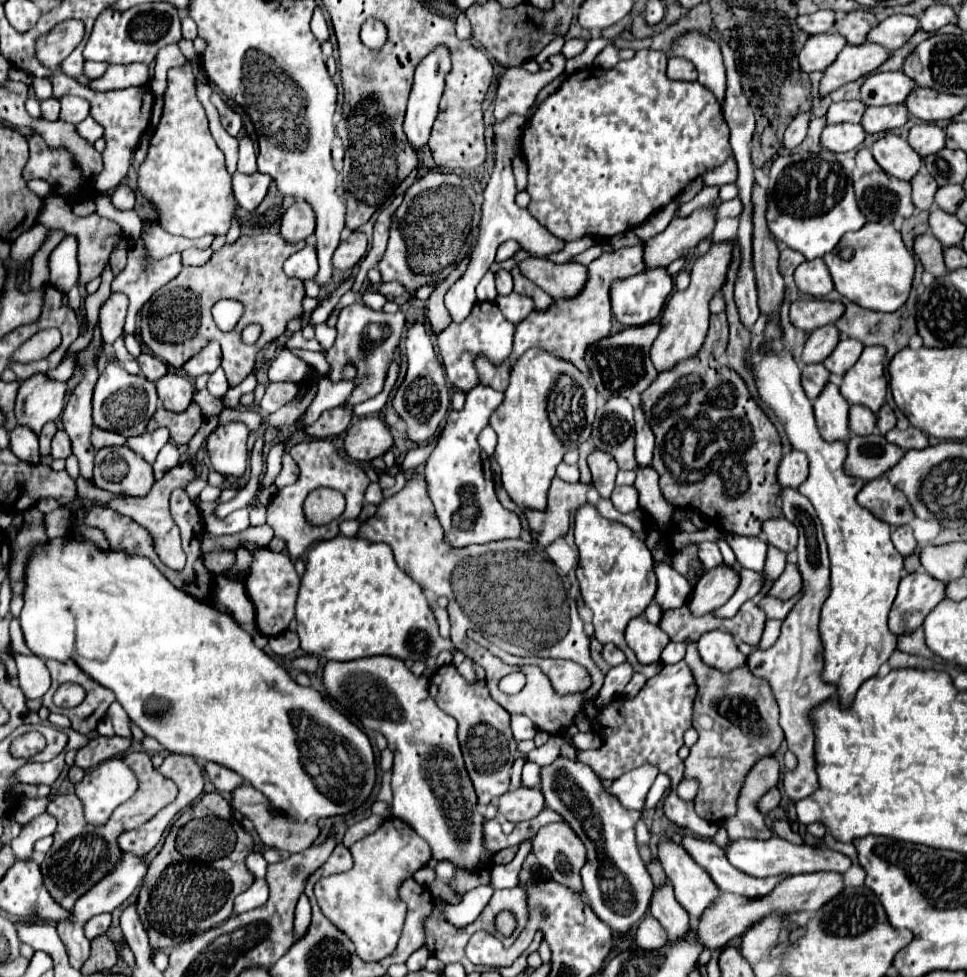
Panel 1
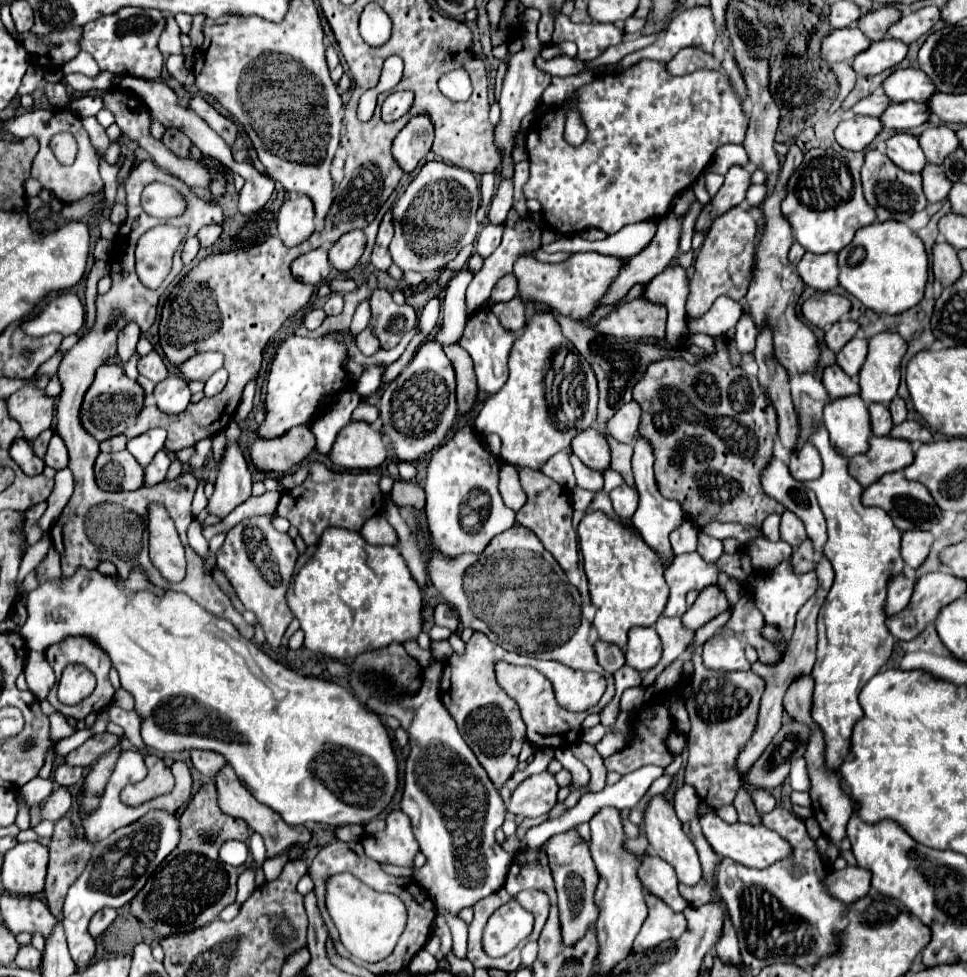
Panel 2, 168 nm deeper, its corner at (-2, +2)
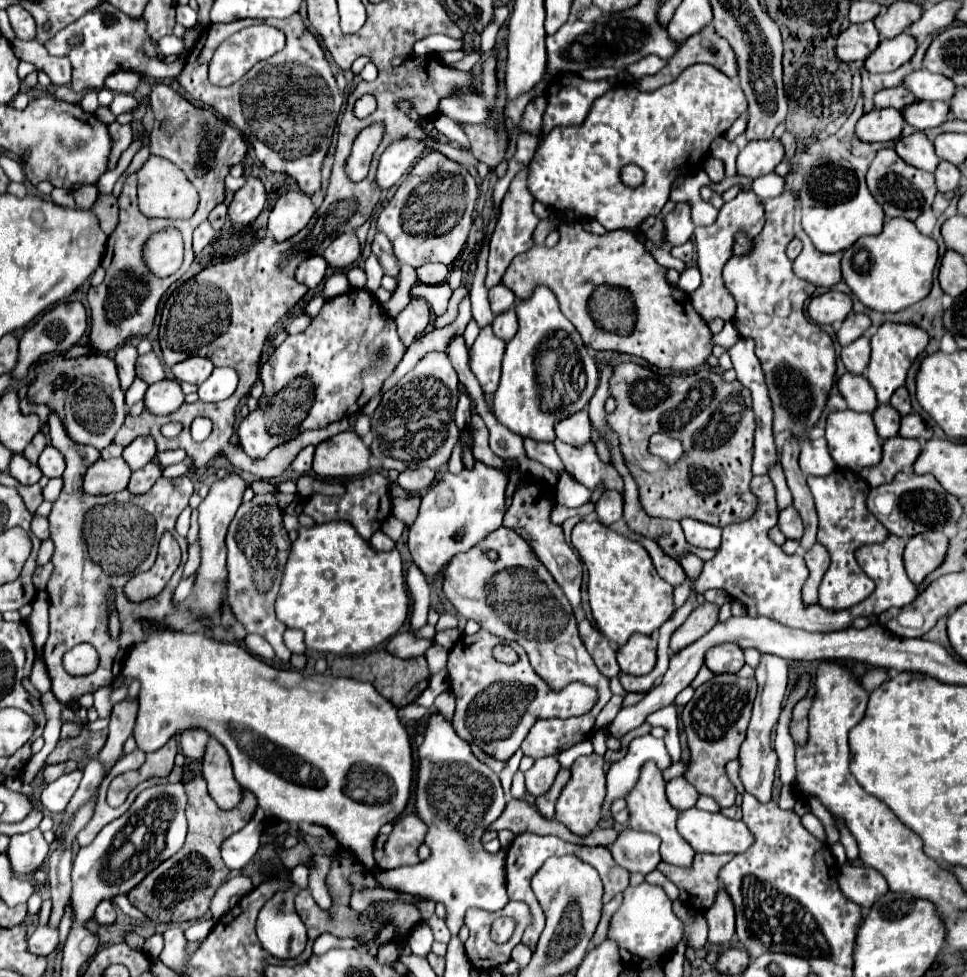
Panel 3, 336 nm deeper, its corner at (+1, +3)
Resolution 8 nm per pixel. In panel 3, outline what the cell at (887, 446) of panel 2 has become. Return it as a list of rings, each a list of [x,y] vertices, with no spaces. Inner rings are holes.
[[[892,437],[882,441],[882,459],[878,465],[864,467],[860,471],[860,477],[870,485],[878,487],[884,483],[890,483],[898,471],[910,469],[920,453],[920,445],[914,439],[904,437]]]

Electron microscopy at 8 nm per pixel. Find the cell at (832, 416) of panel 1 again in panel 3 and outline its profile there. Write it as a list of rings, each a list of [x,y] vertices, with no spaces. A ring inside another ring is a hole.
[[[852,409],[830,413],[826,419],[826,441],[836,465],[848,467],[852,471],[860,471],[862,467],[876,465],[882,457],[882,441],[876,433],[870,413],[858,413]]]

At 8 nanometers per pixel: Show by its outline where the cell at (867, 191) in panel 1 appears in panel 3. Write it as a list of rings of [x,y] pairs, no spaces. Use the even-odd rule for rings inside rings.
[[[880,149],[874,157],[874,161],[870,163],[868,167],[868,173],[866,173],[866,183],[868,183],[868,189],[872,193],[872,197],[882,205],[884,209],[884,215],[888,219],[892,217],[904,217],[904,219],[910,219],[910,221],[916,221],[916,217],[928,209],[934,201],[934,195],[936,195],[936,187],[934,187],[934,179],[932,179],[932,173],[926,173],[926,171],[920,171],[908,163],[904,163],[894,149]]]

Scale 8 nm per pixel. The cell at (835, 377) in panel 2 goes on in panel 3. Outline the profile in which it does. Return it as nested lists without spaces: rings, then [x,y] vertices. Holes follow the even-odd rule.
[[[844,373],[838,379],[838,391],[842,393],[842,397],[848,403],[848,409],[852,409],[852,411],[872,413],[878,407],[876,395],[872,391],[872,385],[862,375]]]

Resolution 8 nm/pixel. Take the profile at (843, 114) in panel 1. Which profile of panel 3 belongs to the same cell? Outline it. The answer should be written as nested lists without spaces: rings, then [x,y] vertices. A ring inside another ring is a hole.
[[[890,87],[890,89],[882,89],[874,95],[874,107],[876,109],[884,109],[884,107],[906,107],[908,103],[914,103],[916,99],[910,95],[910,91],[904,91],[904,87]]]

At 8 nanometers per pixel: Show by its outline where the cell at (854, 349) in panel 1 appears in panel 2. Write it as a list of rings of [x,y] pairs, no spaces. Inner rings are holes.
[[[853,338],[849,340],[837,354],[837,364],[851,376],[859,378],[859,370],[867,358],[867,340],[865,338]]]

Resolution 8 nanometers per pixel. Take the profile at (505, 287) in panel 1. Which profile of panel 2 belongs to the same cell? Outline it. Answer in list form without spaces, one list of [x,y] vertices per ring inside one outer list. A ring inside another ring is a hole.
[[[513,274],[503,276],[491,292],[493,302],[507,302],[507,300],[513,300],[515,296],[517,296],[517,280]]]

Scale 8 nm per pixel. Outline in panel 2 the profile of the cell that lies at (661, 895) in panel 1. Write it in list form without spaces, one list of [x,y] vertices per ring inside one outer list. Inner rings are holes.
[[[643,854],[639,856],[641,866],[637,870],[637,876],[641,880],[641,884],[655,896],[659,896],[667,906],[671,906],[675,912],[683,912],[687,908],[687,902],[681,898],[679,890],[677,890],[677,874],[671,868],[671,864],[667,864],[663,858],[653,856],[653,854]]]

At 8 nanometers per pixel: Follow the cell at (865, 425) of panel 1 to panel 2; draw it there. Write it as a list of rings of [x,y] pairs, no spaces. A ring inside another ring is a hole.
[[[871,404],[869,406],[869,414],[871,414],[871,426],[873,426],[873,434],[875,436],[887,436],[893,428],[893,420],[891,420],[891,412],[887,406],[883,404]]]

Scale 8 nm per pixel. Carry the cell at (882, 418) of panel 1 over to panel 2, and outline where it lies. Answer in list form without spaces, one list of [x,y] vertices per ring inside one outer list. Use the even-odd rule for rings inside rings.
[[[895,396],[895,400],[891,400],[889,410],[891,410],[891,416],[893,416],[893,424],[901,424],[901,422],[907,418],[907,406],[905,406],[905,400],[899,398],[899,396]]]

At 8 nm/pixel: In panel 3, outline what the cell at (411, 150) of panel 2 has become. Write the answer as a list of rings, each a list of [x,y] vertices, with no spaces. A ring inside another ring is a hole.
[[[402,137],[386,147],[386,151],[380,155],[378,163],[378,183],[382,189],[390,189],[396,185],[402,175],[412,167],[412,163],[426,151],[424,139],[416,141],[410,137]]]

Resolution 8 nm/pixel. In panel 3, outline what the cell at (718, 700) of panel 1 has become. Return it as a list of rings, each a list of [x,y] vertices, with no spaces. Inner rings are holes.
[[[720,673],[698,687],[694,691],[694,697],[682,711],[684,733],[688,737],[690,749],[690,763],[684,779],[692,783],[700,795],[712,797],[720,807],[732,807],[736,799],[736,789],[730,783],[724,767],[732,757],[738,757],[740,745],[748,729],[754,697],[756,679],[744,679],[734,673]]]

